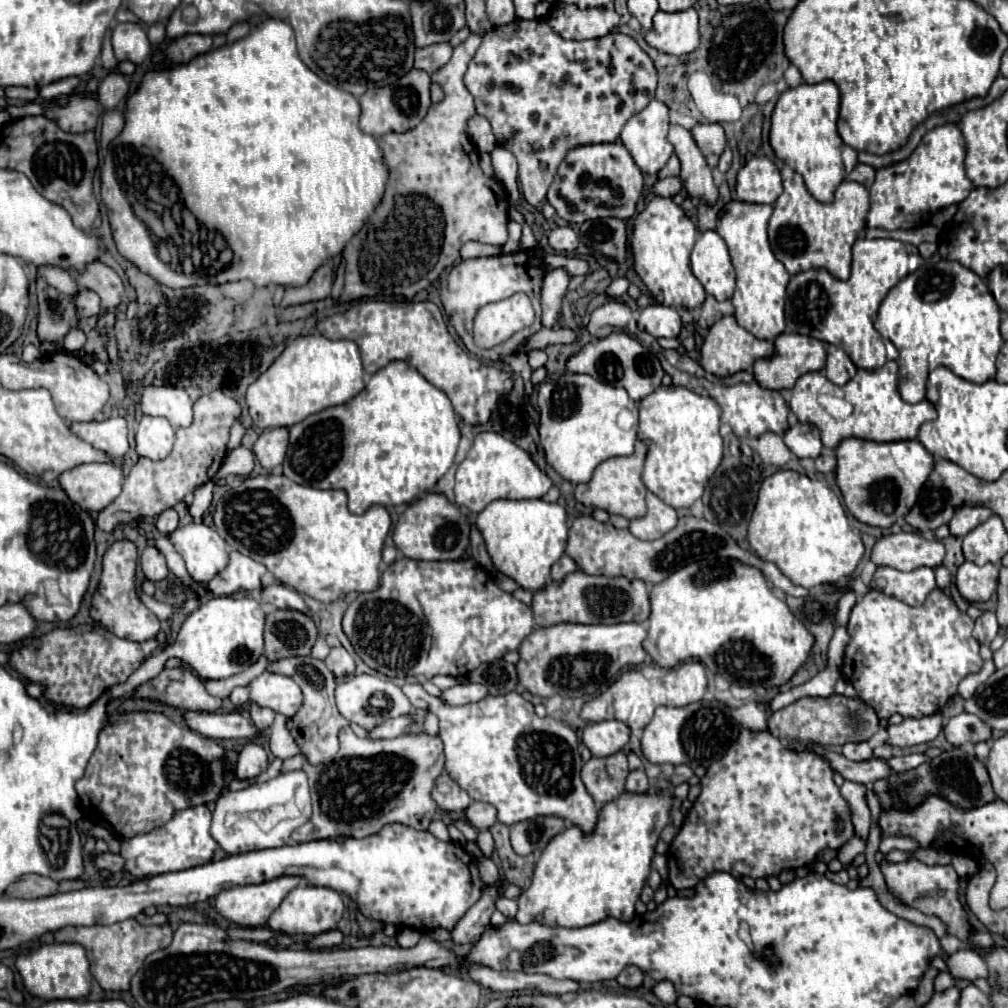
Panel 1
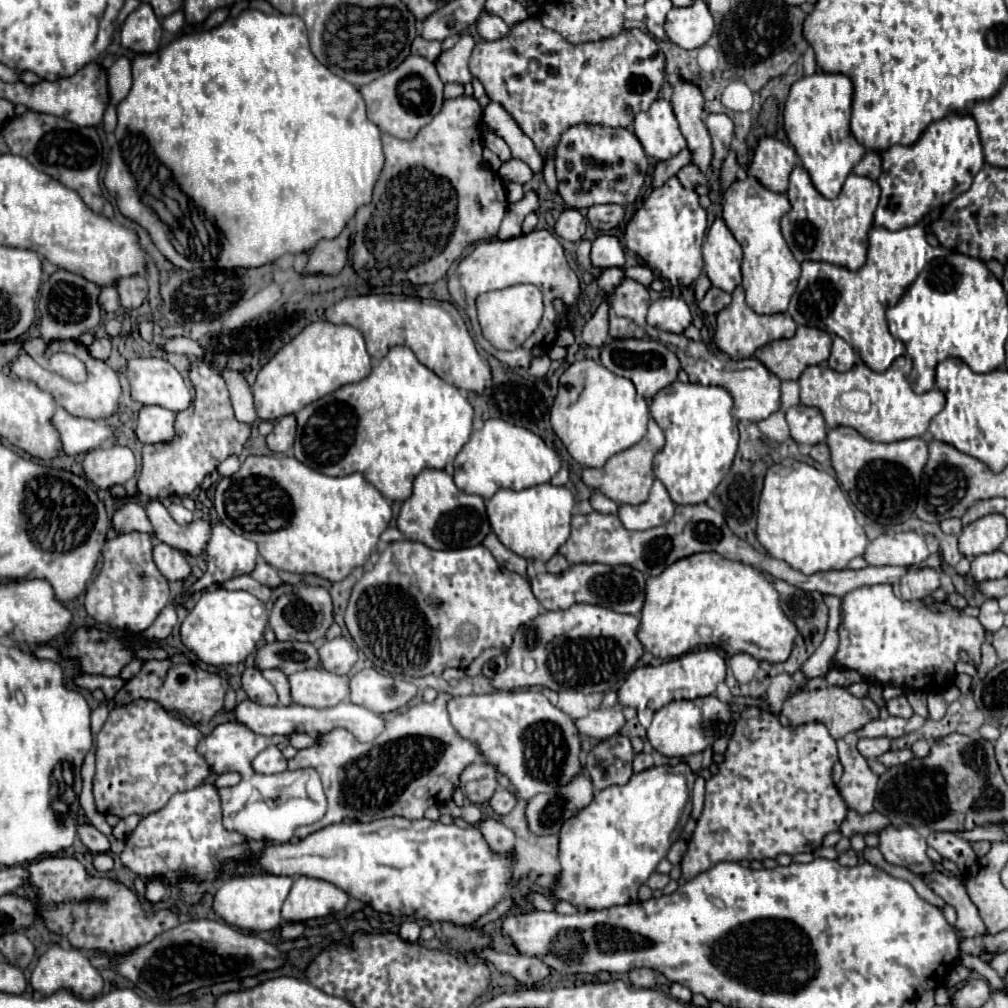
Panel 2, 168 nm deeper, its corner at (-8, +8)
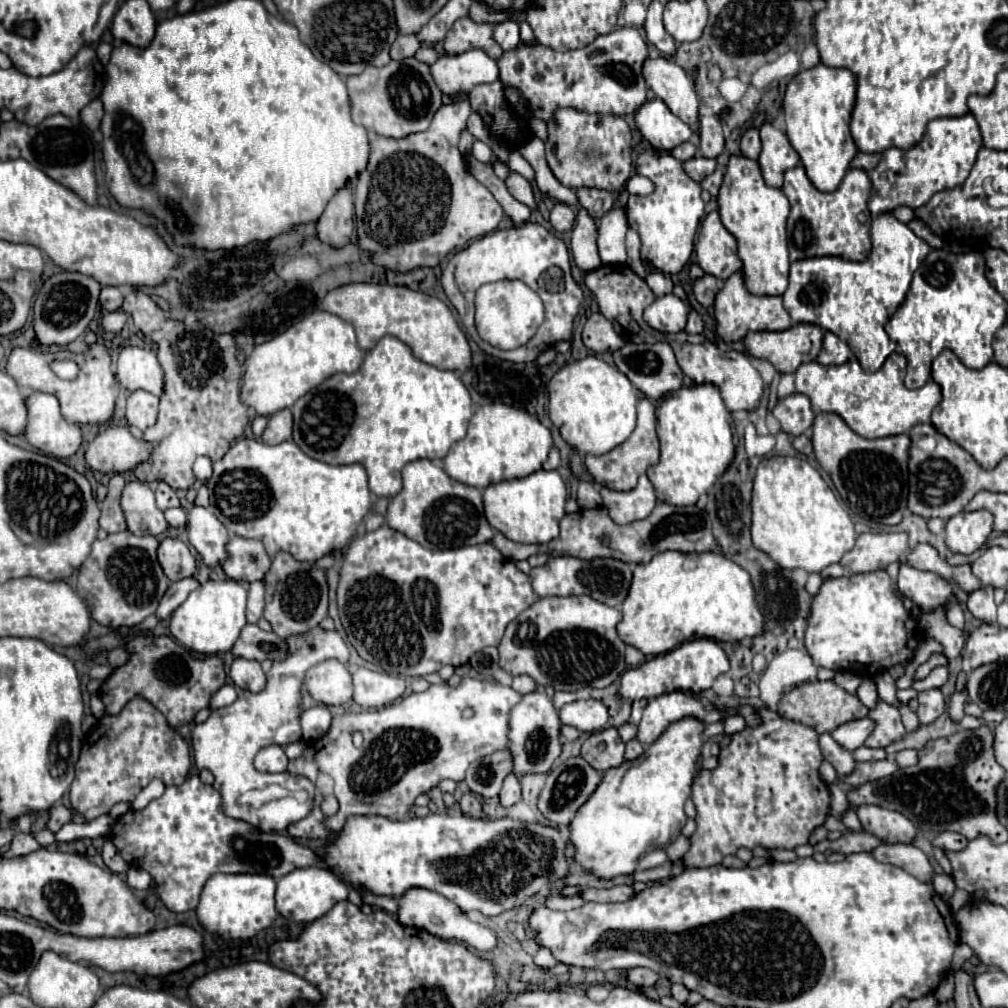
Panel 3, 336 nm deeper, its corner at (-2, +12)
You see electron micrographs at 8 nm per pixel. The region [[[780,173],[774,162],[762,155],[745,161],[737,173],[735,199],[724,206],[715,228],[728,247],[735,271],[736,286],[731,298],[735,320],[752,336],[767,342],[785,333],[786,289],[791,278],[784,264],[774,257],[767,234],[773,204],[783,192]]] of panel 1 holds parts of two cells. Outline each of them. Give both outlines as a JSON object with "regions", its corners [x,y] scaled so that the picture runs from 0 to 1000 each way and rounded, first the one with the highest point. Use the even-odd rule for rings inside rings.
{"regions":[[[[756,154],[739,160],[731,172],[729,197],[744,202],[767,203],[777,190],[775,171]]],[[[725,197],[718,204],[709,226],[722,245],[729,269],[730,284],[725,296],[729,317],[746,333],[761,339],[767,339],[771,333],[779,330],[780,287],[785,276],[778,262],[768,255],[765,248],[761,227],[766,210],[767,203],[744,202]]]]}

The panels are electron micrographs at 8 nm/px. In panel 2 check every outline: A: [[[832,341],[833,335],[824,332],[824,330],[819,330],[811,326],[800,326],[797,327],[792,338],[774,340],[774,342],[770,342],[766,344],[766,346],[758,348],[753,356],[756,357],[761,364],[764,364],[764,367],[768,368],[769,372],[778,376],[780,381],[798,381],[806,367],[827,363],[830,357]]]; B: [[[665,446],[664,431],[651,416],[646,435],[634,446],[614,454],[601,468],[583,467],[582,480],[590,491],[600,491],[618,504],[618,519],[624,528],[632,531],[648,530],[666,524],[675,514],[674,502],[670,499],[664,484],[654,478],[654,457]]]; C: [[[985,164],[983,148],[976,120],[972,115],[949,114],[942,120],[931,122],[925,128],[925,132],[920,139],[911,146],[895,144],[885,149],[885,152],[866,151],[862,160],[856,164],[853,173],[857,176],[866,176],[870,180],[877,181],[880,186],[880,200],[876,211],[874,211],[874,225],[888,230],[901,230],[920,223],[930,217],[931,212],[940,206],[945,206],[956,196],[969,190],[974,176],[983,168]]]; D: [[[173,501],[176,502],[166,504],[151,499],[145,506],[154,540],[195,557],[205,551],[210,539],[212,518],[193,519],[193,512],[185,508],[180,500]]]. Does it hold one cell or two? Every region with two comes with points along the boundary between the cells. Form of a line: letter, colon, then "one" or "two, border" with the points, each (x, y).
A: one
B: two, border (655, 479), (645, 500), (637, 504), (621, 503), (619, 505)
C: two, border (879, 152), (881, 171), (877, 181)
D: two, border (167, 504), (167, 512), (178, 523), (185, 524), (193, 520)

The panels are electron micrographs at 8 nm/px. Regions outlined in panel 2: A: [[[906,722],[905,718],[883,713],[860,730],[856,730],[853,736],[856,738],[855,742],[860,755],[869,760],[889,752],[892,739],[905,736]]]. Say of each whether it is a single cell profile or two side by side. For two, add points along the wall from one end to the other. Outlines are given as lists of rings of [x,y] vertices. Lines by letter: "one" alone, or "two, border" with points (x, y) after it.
A: two, border (856, 739), (878, 736), (886, 736), (891, 739)

